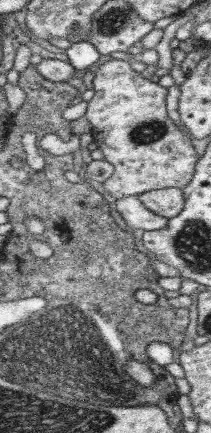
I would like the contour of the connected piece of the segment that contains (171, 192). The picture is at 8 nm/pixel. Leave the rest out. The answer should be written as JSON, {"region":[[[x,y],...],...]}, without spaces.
{"region":[[[170,187],[140,194],[137,198],[148,207],[148,210],[164,217],[176,216],[185,204],[184,192],[181,188]]]}

